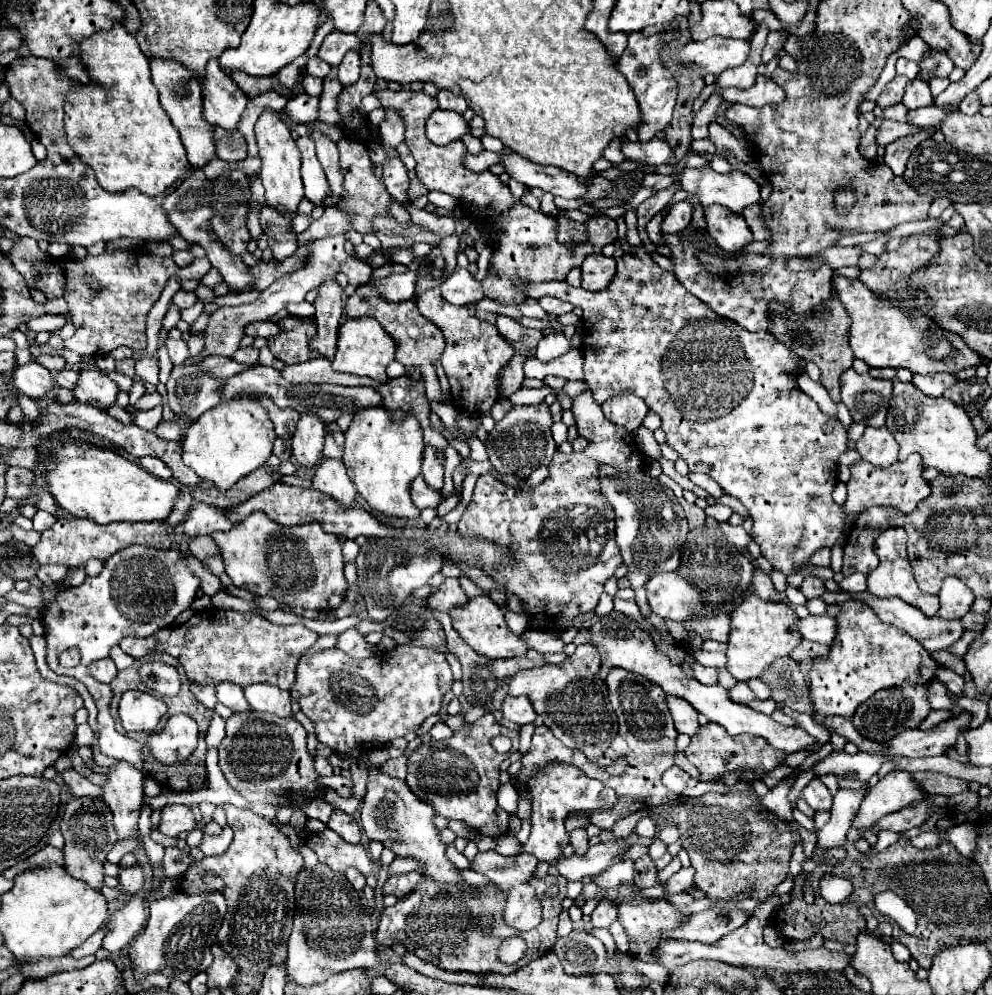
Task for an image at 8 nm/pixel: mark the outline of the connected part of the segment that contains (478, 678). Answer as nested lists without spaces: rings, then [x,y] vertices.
[[[428,596],[423,598],[420,606],[429,609],[434,617],[437,617],[437,621],[441,623],[441,627],[443,627],[443,631],[445,631],[445,635],[447,635],[447,645],[449,645],[449,649],[451,649],[453,655],[461,661],[461,665],[463,665],[463,679],[461,679],[461,683],[463,683],[463,695],[465,695],[465,699],[467,699],[471,705],[485,707],[487,711],[501,709],[501,703],[503,703],[505,695],[509,693],[509,679],[511,679],[511,675],[517,673],[517,669],[521,671],[521,669],[539,667],[539,665],[545,663],[543,657],[541,657],[541,653],[537,653],[537,651],[533,651],[533,649],[529,649],[529,651],[527,651],[525,655],[521,655],[521,657],[511,657],[511,659],[485,659],[483,655],[477,655],[459,635],[455,635],[455,631],[453,631],[453,627],[451,627],[451,617],[449,617],[447,613],[439,613],[439,611],[430,609],[427,599]]]

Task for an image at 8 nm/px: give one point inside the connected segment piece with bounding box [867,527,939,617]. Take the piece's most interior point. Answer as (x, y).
(894, 577)

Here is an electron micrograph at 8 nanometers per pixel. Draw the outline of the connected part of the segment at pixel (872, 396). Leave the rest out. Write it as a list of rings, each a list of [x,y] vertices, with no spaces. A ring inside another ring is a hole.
[[[847,369],[841,375],[841,401],[851,411],[855,423],[869,427],[883,427],[891,389],[891,381],[873,379],[869,373],[857,375],[853,369]]]

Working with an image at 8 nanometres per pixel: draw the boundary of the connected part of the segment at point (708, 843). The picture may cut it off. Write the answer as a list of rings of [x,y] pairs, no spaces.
[[[735,789],[727,793],[705,793],[701,797],[687,797],[687,801],[675,805],[669,811],[669,819],[677,825],[681,833],[681,843],[691,857],[697,887],[703,889],[709,899],[719,901],[731,899],[747,889],[753,889],[753,899],[765,901],[775,891],[775,887],[787,879],[793,847],[801,843],[799,833],[791,829],[791,823],[769,811],[761,803],[761,799]]]

